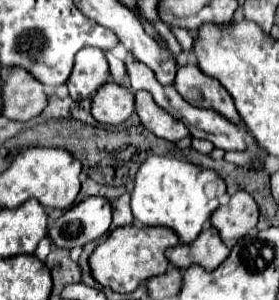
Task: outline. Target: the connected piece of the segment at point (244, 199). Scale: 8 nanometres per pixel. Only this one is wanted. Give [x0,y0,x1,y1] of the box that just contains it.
[211,191,259,241]

